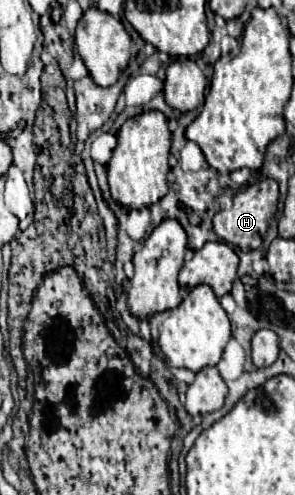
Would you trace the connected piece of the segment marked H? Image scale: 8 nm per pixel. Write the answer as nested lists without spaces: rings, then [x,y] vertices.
[[[263,178],[263,180],[247,186],[245,190],[241,190],[239,194],[235,194],[233,206],[229,210],[221,210],[221,212],[215,214],[215,218],[213,218],[213,230],[215,230],[215,234],[221,240],[225,240],[227,244],[239,246],[243,252],[259,248],[261,242],[263,242],[263,236],[267,234],[269,218],[275,214],[277,198],[279,198],[279,186],[271,178]]]

